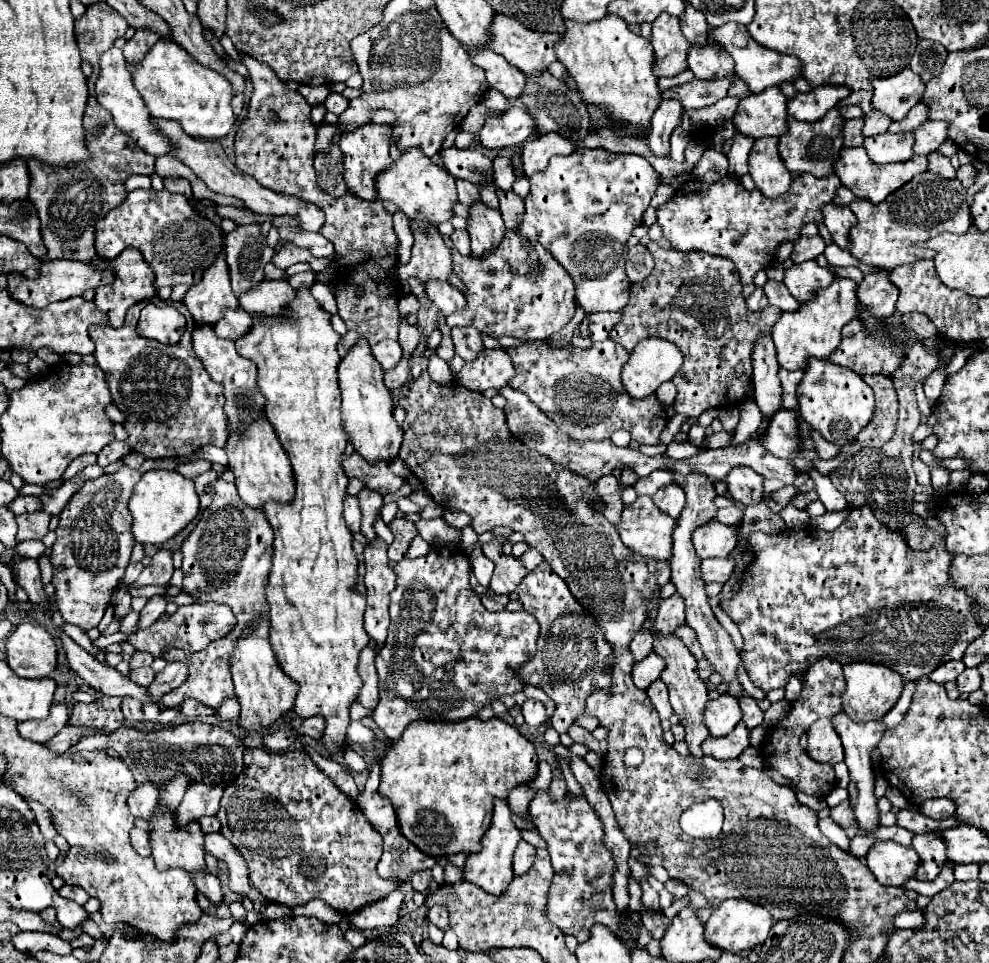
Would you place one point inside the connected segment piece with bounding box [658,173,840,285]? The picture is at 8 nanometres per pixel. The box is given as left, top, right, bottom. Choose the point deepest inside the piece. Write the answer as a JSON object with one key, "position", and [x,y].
{"position":[722,218]}

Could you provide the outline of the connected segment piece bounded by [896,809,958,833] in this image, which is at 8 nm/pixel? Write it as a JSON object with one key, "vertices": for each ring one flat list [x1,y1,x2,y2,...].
{"vertices":[[902,809,896,813,896,825,898,827,904,827,904,829,910,829,912,833,924,833,924,831,938,831,938,829,948,829,948,827,956,827,958,821,956,817,950,817,950,819,944,819,944,821,934,821,930,817,924,817,916,811,910,811,910,809]]}

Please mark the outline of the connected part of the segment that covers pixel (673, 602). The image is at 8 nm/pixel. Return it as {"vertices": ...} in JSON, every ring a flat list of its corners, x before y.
{"vertices":[[676,593,660,605,654,629,656,629,658,637,672,635,676,631,676,627,682,623,684,623,684,599]]}

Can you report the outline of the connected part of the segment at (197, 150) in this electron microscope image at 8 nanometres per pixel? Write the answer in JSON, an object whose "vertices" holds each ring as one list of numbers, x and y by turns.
{"vertices":[[154,119,156,127,160,131,164,131,164,135,168,139,172,139,174,147,176,147,176,153,174,157,180,159,182,163,186,163,206,185,208,189,212,189,214,193,220,193,220,195,230,195,230,197,236,197,236,199,242,199,244,205,254,211,254,213,260,213,260,215,296,215,298,221,300,221,300,227,304,231,320,231,320,227,324,225,324,213,320,211,320,207,312,205,312,203,300,203,300,199,294,199,292,195,280,195,276,191,270,191,266,187,262,187,256,179,240,173,236,169,236,165,228,159,228,155,224,153,222,145,218,141,202,141,202,139,192,139,190,135,184,135,182,127,178,123,172,123,172,121,164,121,164,119]]}

